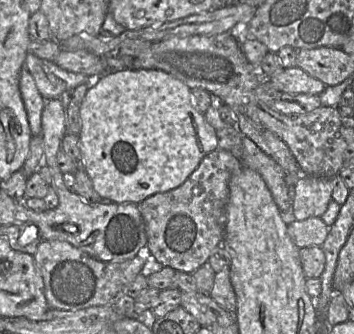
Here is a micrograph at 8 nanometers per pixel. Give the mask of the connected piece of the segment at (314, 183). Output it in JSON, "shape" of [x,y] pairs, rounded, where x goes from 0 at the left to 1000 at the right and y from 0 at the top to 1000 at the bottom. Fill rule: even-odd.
{"shape":[[[862,527],[842,539],[825,599],[825,632],[842,662],[901,650],[941,599],[941,536]]]}

